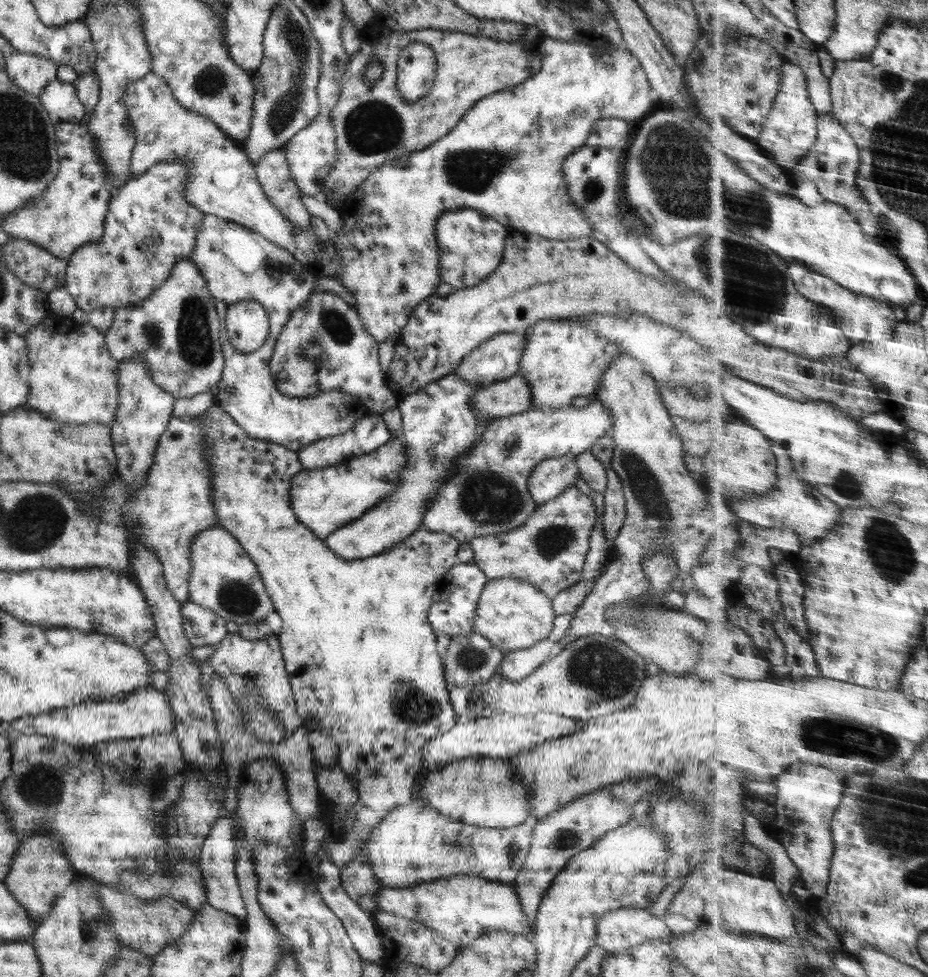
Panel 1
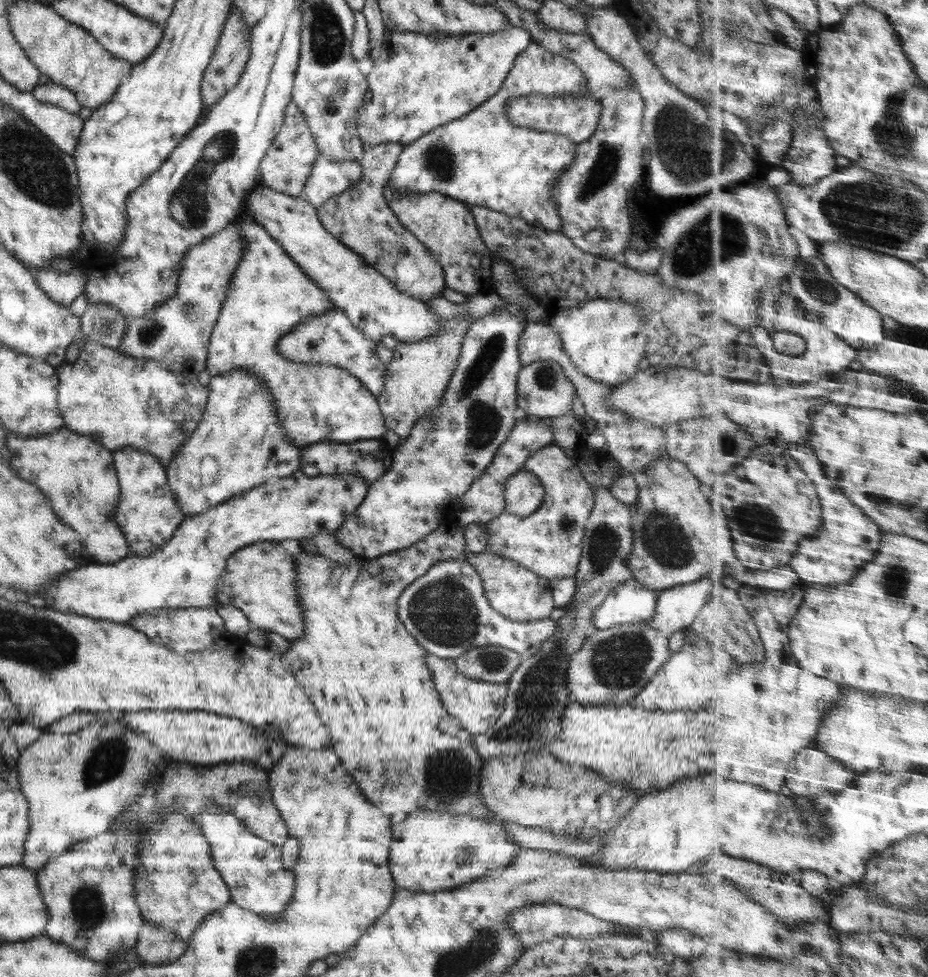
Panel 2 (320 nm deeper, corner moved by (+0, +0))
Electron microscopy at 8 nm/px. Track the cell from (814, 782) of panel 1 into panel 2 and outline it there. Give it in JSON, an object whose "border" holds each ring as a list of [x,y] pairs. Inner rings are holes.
{"border":[[[811,746],[796,752],[789,767],[786,786],[799,797],[833,795],[845,790],[857,773],[828,752]]]}

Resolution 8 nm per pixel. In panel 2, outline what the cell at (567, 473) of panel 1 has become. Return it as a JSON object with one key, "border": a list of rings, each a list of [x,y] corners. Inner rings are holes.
{"border":[[[526,470],[514,472],[503,485],[504,511],[514,516],[529,516],[545,499],[539,479]]]}

